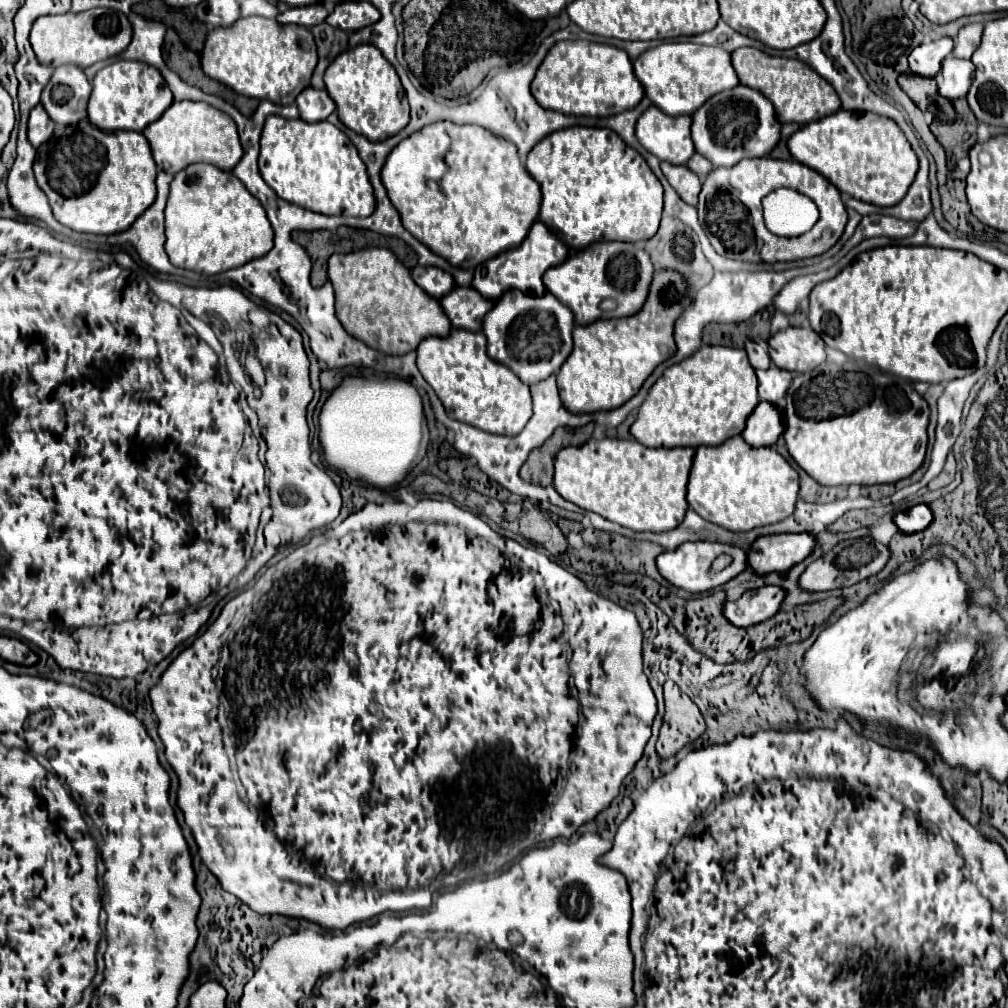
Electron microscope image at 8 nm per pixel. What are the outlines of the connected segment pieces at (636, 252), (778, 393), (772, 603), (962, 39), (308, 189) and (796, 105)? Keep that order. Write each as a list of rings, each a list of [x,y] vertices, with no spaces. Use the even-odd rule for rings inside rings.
[[[595,242],[589,248],[571,254],[557,268],[549,268],[549,272],[545,272],[543,276],[545,288],[573,310],[575,322],[581,326],[587,326],[601,318],[635,316],[641,310],[641,304],[645,304],[651,280],[653,264],[649,260],[649,254],[631,242]],[[605,298],[615,300],[615,310],[603,312],[599,308],[601,300]]]
[[[767,368],[767,370],[757,370],[757,378],[759,378],[759,398],[767,400],[771,404],[775,404],[779,398],[785,396],[793,376],[787,370],[781,368]]]
[[[763,586],[757,590],[747,590],[737,600],[727,600],[723,604],[723,612],[733,626],[747,628],[777,614],[783,598],[785,590],[779,586]]]
[[[967,24],[965,28],[961,28],[955,40],[953,56],[969,60],[977,50],[977,46],[981,44],[981,34],[983,34],[983,24]]]
[[[269,116],[265,120],[265,128],[261,134],[261,154],[259,154],[259,170],[263,180],[287,202],[303,206],[307,210],[319,214],[335,214],[335,216],[369,216],[375,210],[373,186],[369,182],[367,168],[357,154],[357,148],[351,140],[335,128],[331,122],[303,122],[303,120],[287,120],[283,116]]]
[[[739,48],[731,52],[731,62],[743,86],[755,88],[765,98],[769,98],[769,102],[775,106],[775,116],[781,124],[785,122],[809,124],[841,108],[841,100],[833,90],[833,86],[827,80],[823,80],[817,72],[813,72],[807,64],[801,64],[799,60],[767,56],[765,52],[755,48]]]

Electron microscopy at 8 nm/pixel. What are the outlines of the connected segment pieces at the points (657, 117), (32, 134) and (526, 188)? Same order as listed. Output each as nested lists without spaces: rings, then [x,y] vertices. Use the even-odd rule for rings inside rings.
[[[651,106],[637,120],[635,136],[647,152],[671,164],[687,164],[695,154],[691,140],[691,116],[671,118]]]
[[[37,104],[37,108],[33,108],[31,116],[29,116],[29,142],[39,148],[43,142],[47,142],[53,134],[53,120],[47,116],[45,108],[41,104]]]
[[[453,122],[425,126],[393,148],[381,170],[381,180],[401,214],[403,226],[437,256],[463,270],[471,270],[473,264],[485,262],[509,248],[517,248],[535,222],[541,204],[539,184],[521,166],[517,148],[481,126],[459,126]]]

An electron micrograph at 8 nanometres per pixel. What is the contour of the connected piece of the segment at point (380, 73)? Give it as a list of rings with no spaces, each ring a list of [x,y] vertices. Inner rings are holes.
[[[359,44],[341,52],[325,72],[325,88],[337,104],[339,120],[371,142],[395,136],[409,122],[409,104],[401,80],[381,50],[371,44]]]

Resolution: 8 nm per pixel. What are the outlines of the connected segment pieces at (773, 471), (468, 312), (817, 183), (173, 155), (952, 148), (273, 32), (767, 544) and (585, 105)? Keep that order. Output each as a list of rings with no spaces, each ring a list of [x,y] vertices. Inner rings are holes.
[[[741,436],[719,446],[697,448],[687,486],[689,506],[705,520],[731,530],[747,532],[757,526],[777,524],[795,512],[799,474],[775,448],[753,448]]]
[[[453,288],[441,298],[441,308],[455,328],[479,332],[483,316],[493,308],[491,300],[485,300],[475,288]]]
[[[747,158],[731,168],[715,168],[707,176],[707,180],[703,182],[701,196],[699,196],[699,220],[701,220],[701,226],[703,226],[711,246],[715,248],[715,252],[725,258],[757,262],[757,256],[759,256],[761,262],[787,262],[787,260],[819,256],[823,252],[827,252],[831,246],[835,246],[835,242],[841,238],[841,234],[845,230],[847,210],[841,200],[841,192],[837,188],[833,188],[833,184],[829,184],[829,180],[825,180],[819,172],[811,170],[809,166],[803,166],[795,160]],[[777,188],[791,188],[791,190],[797,190],[799,194],[805,194],[811,200],[815,200],[815,204],[819,208],[819,220],[809,232],[805,232],[801,236],[793,236],[793,238],[783,238],[783,236],[773,236],[765,228],[761,200]],[[717,192],[725,192],[725,196],[729,196],[729,200],[733,200],[733,204],[737,204],[737,208],[741,208],[741,216],[725,216],[725,220],[721,220],[721,216],[717,216],[717,208],[709,208],[709,204],[713,204],[713,196],[717,196]]]
[[[173,102],[157,122],[143,130],[143,134],[151,144],[151,152],[159,170],[167,174],[177,174],[195,162],[207,162],[217,168],[233,170],[243,156],[235,122],[207,102]]]
[[[959,98],[955,102],[955,110],[957,110],[955,122],[947,124],[947,122],[933,120],[933,124],[931,124],[931,132],[945,148],[951,168],[955,166],[957,160],[965,158],[969,154],[969,150],[973,148],[973,144],[977,142],[977,136],[975,136],[977,120],[975,120],[971,108],[967,106],[967,100]]]
[[[249,16],[237,20],[229,28],[215,28],[209,32],[201,52],[201,66],[209,78],[227,84],[243,96],[289,106],[295,102],[297,94],[309,86],[317,66],[317,46],[311,30],[303,26]]]
[[[775,534],[761,536],[747,552],[749,568],[757,574],[785,572],[787,568],[803,562],[815,548],[815,534]]]
[[[587,40],[557,42],[537,68],[537,74],[531,82],[531,94],[543,108],[573,116],[611,116],[613,112],[625,112],[625,108],[635,108],[643,98],[641,82],[635,78],[629,56],[613,46],[595,44]]]

